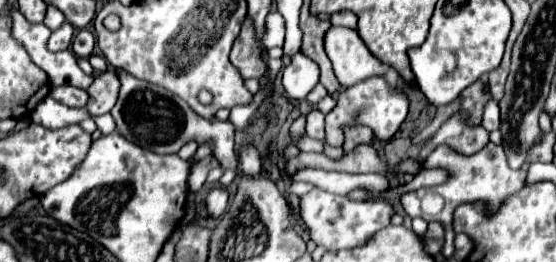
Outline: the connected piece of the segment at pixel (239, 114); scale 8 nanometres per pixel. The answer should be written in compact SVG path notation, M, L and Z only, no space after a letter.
M257 93L251 105L245 105L245 107L233 107L233 109L231 109L229 121L231 121L237 129L239 129L239 127L245 127L245 125L251 121L253 113L257 111L257 107L263 103L263 99L265 99L265 95L263 95L263 93Z

